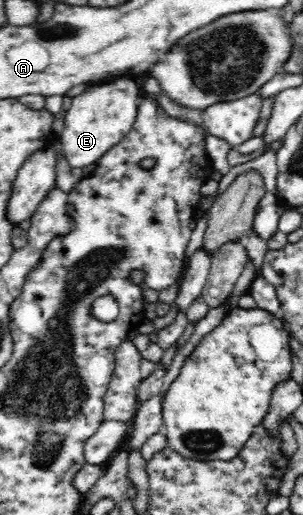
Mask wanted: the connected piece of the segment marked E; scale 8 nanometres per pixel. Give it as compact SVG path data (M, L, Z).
M130 76L91 84L86 91L72 98L72 105L64 115L64 131L57 137L62 142L66 162L72 168L96 165L102 156L132 130L144 94L137 78Z

